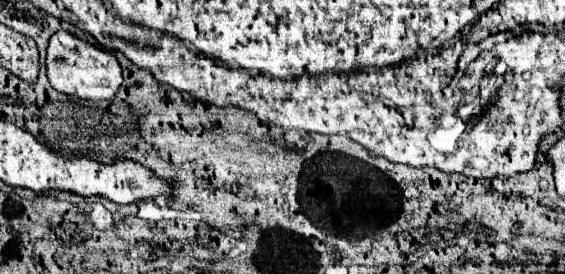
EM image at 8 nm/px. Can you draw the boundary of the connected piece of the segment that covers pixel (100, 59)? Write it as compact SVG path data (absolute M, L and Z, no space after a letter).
M58 31L50 37L46 53L46 73L52 89L76 95L80 99L112 99L122 85L122 69L112 53L102 51L82 39L76 39L66 31Z

